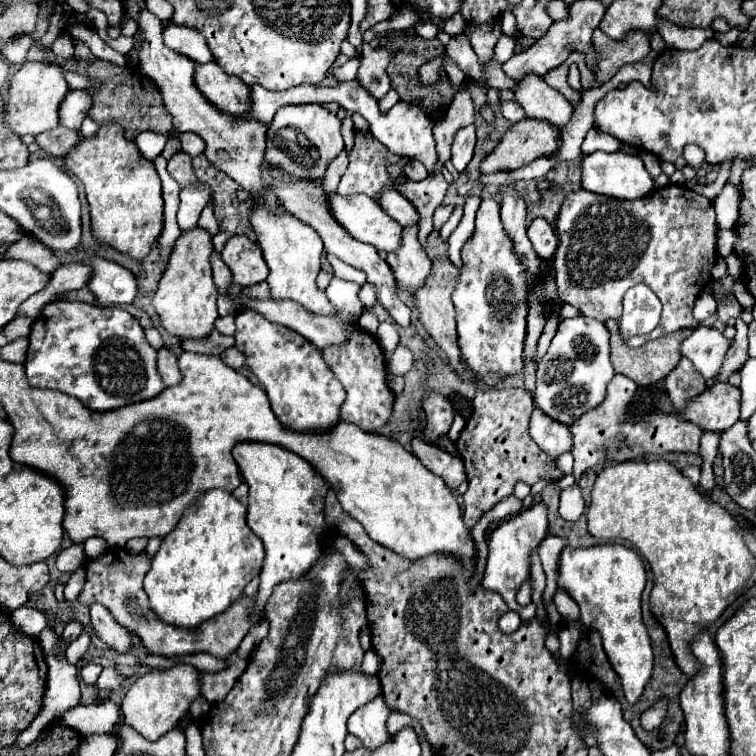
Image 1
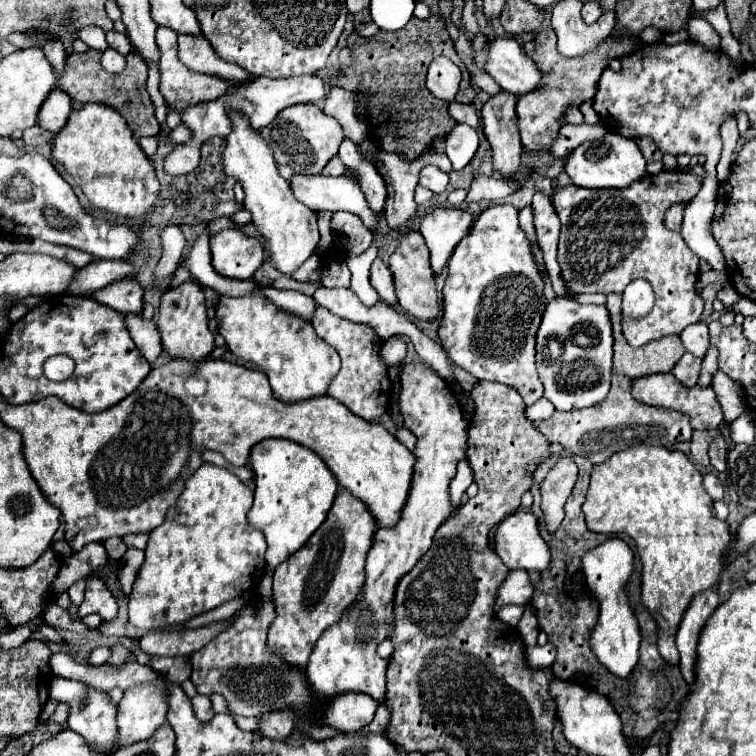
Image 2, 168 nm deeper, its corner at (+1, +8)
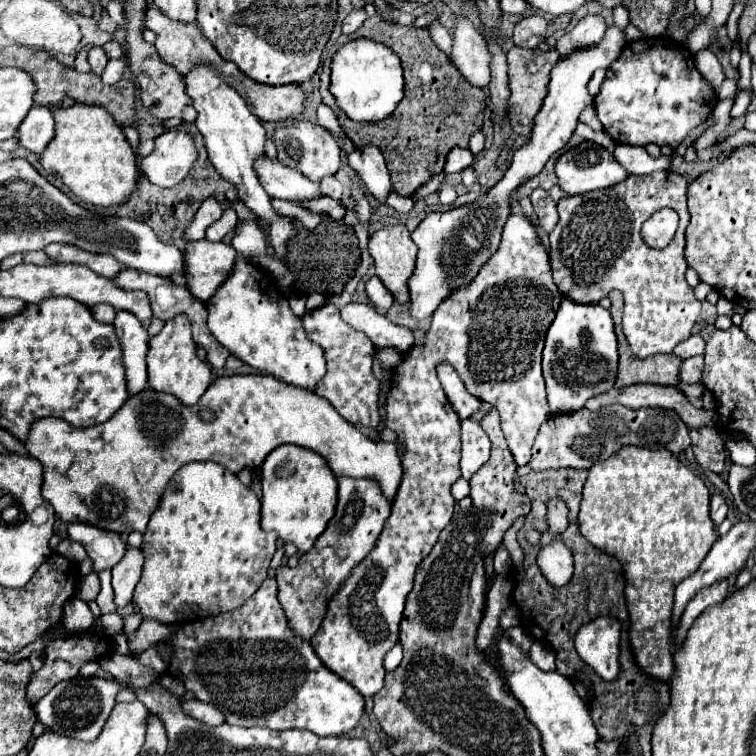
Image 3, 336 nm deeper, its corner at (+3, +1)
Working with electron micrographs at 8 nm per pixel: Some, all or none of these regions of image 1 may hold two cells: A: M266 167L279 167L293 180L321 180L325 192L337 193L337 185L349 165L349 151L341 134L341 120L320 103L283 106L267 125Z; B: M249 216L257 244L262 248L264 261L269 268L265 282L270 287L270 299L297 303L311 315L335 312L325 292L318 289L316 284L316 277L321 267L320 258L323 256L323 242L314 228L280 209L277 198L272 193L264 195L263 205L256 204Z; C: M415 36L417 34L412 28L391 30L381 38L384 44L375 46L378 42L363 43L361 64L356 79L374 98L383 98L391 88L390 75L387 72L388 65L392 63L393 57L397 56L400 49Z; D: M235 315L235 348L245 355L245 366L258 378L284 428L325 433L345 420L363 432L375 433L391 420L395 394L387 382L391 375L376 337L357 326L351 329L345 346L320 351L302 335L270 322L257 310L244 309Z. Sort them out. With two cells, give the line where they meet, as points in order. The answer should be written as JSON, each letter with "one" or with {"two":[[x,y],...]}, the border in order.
{"A":{"two":[[344,148],[327,165],[323,180]]},"B":"one","C":"one","D":{"two":[[322,351],[321,354],[325,363],[346,394],[339,411],[341,419]]}}

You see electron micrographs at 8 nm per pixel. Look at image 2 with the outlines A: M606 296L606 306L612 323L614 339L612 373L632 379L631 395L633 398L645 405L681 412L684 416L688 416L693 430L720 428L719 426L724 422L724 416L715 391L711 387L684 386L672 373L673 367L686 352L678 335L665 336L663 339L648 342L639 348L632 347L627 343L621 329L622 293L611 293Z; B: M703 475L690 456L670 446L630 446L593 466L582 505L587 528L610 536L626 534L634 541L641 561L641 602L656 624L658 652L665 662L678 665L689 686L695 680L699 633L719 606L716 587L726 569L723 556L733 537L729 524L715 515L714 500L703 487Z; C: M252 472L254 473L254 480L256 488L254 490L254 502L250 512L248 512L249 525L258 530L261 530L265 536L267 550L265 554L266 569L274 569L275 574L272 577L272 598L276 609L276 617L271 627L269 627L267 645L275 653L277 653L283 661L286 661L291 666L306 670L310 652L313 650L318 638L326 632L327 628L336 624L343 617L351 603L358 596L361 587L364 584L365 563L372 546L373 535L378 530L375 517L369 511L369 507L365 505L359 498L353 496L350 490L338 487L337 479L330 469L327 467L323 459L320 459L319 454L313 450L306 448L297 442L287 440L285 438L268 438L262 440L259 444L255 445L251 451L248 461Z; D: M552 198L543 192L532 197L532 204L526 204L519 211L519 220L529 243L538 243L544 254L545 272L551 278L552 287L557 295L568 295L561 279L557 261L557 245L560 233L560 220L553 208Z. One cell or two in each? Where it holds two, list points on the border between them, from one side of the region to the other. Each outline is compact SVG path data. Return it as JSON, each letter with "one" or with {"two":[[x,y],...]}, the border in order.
{"A":{"two":[[671,373],[650,373],[632,379]]},"B":{"two":[[716,588],[709,587],[700,591],[684,610],[675,632],[678,664]]},"C":{"two":[[339,488],[334,495],[326,517],[314,532],[300,547],[273,568]]},"D":{"two":[[532,204],[533,223],[535,241]]}}

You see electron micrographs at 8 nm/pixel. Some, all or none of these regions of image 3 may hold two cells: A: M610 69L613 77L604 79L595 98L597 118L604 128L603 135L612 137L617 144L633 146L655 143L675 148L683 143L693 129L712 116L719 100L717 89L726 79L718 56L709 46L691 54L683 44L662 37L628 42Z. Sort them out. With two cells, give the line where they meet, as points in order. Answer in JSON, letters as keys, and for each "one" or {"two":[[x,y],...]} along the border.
{"A":{"two":[[693,54],[693,62],[696,68],[716,90]]}}

